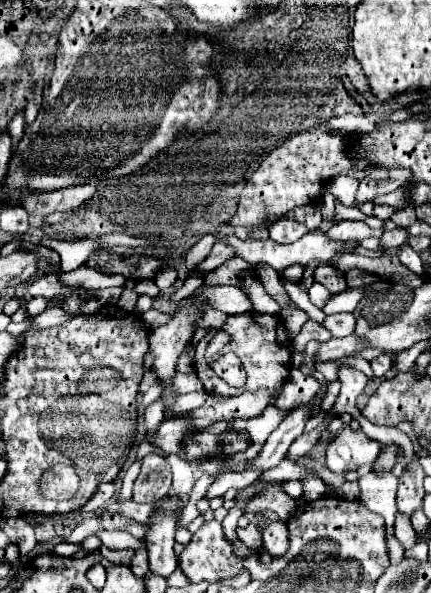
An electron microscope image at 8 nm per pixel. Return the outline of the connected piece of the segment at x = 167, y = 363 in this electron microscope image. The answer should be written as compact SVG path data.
M192 306L192 308L180 308L176 312L176 316L150 332L148 340L150 340L150 352L154 354L154 362L148 370L152 370L156 374L156 378L162 382L162 394L160 400L164 404L164 416L166 420L182 420L184 414L174 414L170 408L174 404L174 400L178 398L178 394L174 392L174 374L176 374L176 364L178 364L178 356L186 350L186 344L192 336L192 320L198 318L198 314L202 312L204 306Z

